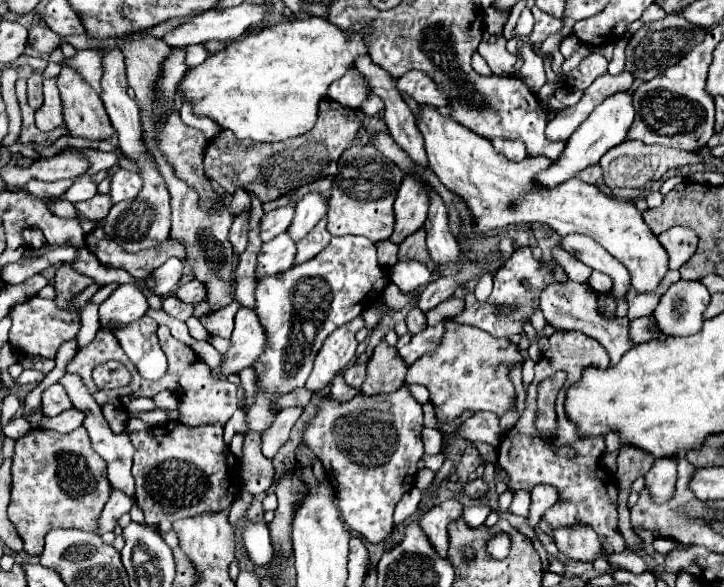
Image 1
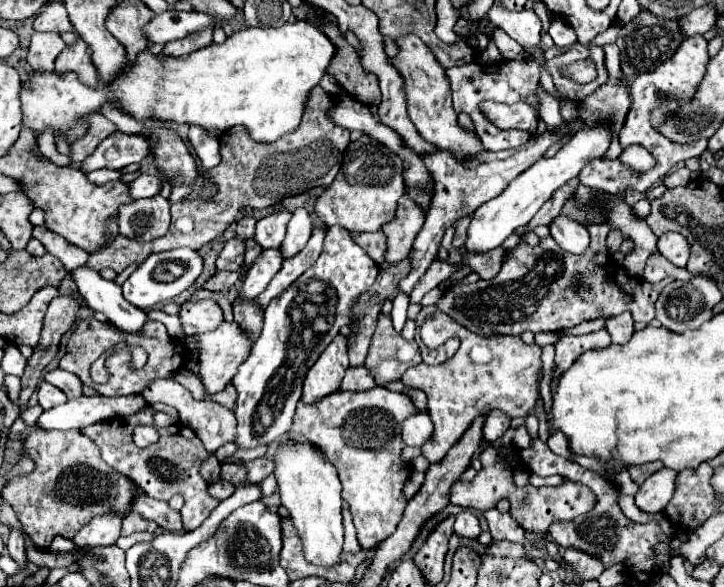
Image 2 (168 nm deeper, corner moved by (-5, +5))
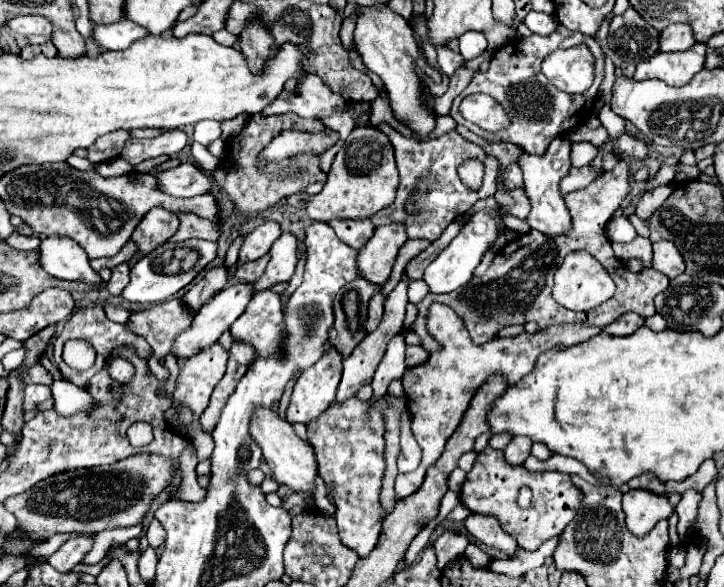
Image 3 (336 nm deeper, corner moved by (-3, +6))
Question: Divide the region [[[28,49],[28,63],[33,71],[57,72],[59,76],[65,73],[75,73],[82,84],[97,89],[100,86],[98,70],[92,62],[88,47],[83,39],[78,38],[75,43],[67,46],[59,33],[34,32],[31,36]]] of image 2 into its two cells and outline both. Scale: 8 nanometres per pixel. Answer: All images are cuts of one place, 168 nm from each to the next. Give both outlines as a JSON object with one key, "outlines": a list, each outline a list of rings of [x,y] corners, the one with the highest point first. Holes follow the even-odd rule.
{"outlines":[[[[34,32],[28,49],[28,63],[33,71],[55,72],[58,54],[67,47],[59,33]]],[[[83,39],[64,47],[55,62],[55,72],[59,76],[65,73],[75,73],[82,84],[97,89],[100,86],[98,70],[92,62],[88,47]]]]}

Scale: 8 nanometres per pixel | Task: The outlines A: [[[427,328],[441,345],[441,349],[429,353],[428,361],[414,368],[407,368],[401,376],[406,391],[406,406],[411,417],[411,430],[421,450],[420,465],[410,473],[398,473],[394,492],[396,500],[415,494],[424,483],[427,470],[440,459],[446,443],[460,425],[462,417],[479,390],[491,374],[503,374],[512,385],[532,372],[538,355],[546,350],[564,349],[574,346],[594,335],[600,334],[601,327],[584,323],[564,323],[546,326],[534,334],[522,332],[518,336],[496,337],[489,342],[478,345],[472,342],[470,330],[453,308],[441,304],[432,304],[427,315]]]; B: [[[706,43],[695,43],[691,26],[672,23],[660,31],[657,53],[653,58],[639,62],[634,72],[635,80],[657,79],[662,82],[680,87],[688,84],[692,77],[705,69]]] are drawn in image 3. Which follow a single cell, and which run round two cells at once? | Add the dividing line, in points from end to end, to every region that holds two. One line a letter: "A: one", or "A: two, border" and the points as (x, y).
A: one
B: two, border (694, 42), (688, 49), (657, 53)

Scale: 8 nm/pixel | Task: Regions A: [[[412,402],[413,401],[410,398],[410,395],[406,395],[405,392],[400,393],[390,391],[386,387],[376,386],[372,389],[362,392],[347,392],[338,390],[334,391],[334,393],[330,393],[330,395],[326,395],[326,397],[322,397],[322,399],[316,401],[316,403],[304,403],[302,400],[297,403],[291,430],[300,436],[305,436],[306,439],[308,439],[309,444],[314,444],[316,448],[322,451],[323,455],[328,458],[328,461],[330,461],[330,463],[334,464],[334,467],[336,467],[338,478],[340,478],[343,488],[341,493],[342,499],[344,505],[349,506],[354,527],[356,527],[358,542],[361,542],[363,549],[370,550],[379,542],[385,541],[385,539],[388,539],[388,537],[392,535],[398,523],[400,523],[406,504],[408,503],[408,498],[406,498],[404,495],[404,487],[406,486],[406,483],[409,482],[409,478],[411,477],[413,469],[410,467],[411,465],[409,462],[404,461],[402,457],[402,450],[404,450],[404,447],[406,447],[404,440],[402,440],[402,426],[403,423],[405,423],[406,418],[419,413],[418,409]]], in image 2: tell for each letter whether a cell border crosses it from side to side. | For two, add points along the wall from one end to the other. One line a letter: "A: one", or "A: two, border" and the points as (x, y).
A: one

